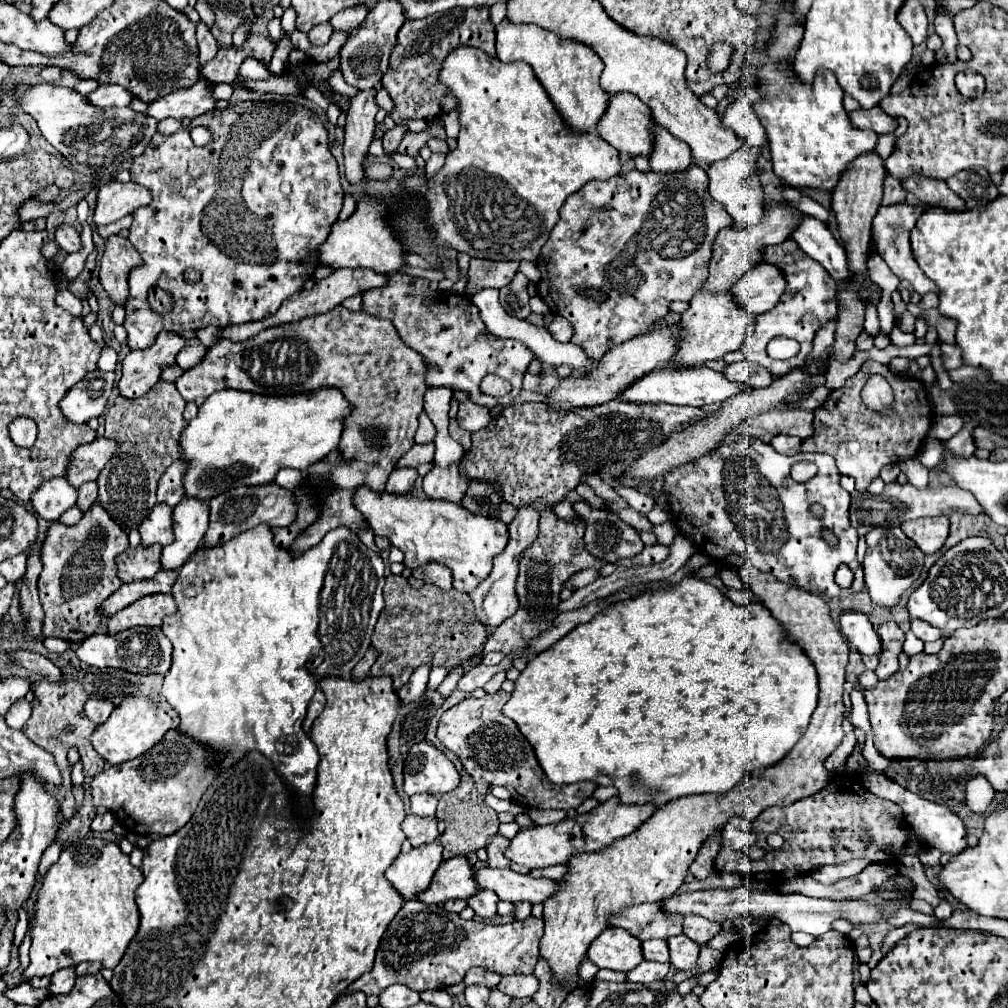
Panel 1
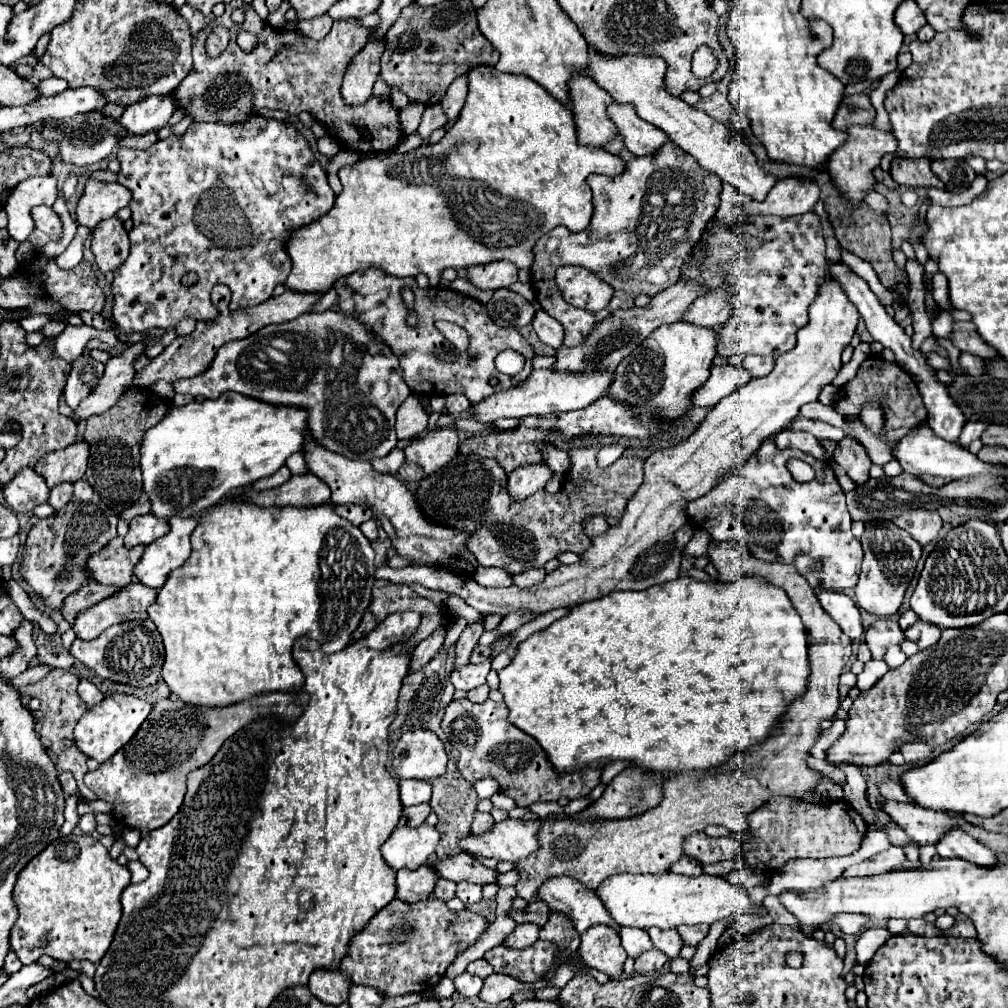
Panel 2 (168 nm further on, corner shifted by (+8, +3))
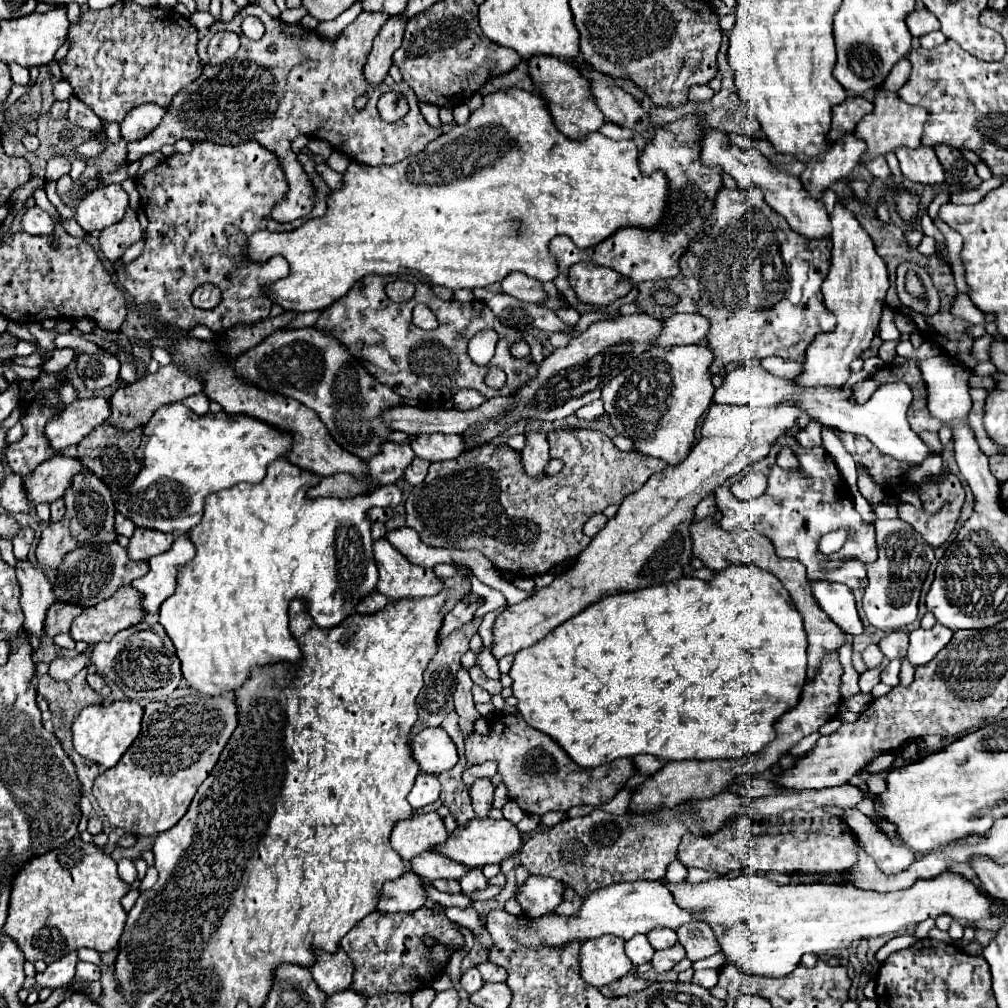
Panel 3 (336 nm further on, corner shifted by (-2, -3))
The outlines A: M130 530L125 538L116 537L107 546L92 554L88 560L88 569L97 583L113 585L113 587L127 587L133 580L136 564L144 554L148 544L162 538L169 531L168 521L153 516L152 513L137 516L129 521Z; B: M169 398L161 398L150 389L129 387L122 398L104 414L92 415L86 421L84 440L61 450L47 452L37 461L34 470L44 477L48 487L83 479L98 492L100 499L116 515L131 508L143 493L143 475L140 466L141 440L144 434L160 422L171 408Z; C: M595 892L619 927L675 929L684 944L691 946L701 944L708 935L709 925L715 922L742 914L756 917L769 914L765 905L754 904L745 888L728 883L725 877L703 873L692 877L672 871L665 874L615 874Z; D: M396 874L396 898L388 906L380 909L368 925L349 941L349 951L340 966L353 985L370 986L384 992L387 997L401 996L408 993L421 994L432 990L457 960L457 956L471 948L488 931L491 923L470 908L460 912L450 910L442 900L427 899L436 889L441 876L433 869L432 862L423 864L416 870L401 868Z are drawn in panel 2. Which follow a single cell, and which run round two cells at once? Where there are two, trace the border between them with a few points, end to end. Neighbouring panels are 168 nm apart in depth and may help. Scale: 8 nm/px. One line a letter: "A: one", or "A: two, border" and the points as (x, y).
A: two, border (123, 538), (123, 543), (128, 548), (138, 544), (145, 546)
B: two, border (84, 441), (89, 443), (89, 455), (83, 478)
C: two, border (708, 925), (706, 923), (682, 924), (674, 928)
D: two, border (396, 898), (409, 903), (419, 899), (426, 899)

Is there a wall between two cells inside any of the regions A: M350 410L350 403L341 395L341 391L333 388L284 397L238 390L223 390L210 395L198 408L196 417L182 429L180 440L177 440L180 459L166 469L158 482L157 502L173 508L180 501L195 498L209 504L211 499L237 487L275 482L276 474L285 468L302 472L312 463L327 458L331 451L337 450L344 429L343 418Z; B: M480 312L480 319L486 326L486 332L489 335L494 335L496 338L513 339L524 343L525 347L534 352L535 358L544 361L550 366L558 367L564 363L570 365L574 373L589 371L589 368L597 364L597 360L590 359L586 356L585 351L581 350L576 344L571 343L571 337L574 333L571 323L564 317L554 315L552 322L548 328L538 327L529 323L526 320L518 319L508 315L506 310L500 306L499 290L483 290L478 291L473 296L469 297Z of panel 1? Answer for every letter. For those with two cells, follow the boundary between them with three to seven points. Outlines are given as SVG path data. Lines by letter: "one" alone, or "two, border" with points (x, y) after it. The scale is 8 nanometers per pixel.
A: two, border (180, 459), (186, 464), (181, 479), (184, 499)
B: two, border (547, 328), (547, 331), (555, 340), (570, 342)

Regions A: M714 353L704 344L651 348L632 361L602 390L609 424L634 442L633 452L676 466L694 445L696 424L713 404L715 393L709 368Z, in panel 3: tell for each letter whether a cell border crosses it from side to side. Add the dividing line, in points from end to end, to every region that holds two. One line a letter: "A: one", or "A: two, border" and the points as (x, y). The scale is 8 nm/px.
A: one

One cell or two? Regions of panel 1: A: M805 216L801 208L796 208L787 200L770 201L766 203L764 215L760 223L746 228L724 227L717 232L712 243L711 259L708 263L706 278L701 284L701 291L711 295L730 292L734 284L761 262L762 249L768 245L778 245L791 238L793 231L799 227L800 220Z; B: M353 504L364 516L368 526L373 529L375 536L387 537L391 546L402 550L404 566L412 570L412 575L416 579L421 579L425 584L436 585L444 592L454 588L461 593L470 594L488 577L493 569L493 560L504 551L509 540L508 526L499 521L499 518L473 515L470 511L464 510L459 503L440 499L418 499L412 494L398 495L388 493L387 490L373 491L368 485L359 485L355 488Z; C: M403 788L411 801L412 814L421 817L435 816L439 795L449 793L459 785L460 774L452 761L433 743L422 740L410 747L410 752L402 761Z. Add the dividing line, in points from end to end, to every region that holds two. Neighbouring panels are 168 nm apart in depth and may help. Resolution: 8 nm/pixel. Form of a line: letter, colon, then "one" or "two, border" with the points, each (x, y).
A: one
B: two, border (412, 571), (419, 565), (432, 561), (441, 563), (451, 573), (453, 587)
C: two, border (409, 796), (417, 792), (425, 792), (437, 797)

